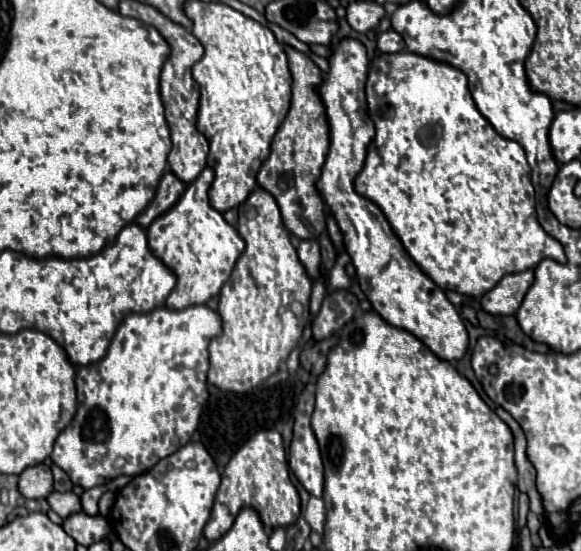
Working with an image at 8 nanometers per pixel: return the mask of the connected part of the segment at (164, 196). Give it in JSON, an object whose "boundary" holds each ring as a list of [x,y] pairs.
{"boundary":[[[170,171],[164,173],[164,177],[160,179],[160,185],[156,189],[156,195],[152,199],[152,203],[146,207],[146,211],[142,213],[142,221],[138,223],[142,229],[148,229],[148,225],[164,215],[170,207],[174,207],[174,203],[180,199],[180,195],[184,193],[186,183],[182,183],[176,175],[172,175]]]}

